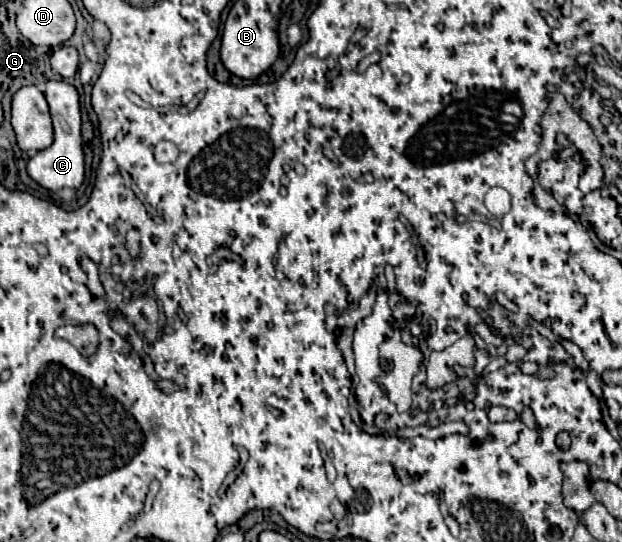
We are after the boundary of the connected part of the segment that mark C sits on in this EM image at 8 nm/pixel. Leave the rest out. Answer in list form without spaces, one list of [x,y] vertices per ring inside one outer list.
[[[49,80],[45,98],[51,108],[53,128],[55,128],[55,140],[49,148],[37,152],[29,164],[29,176],[41,184],[43,188],[57,192],[61,188],[79,188],[85,180],[85,154],[83,154],[83,138],[81,138],[81,102],[79,92],[73,84],[67,84],[63,80]]]

